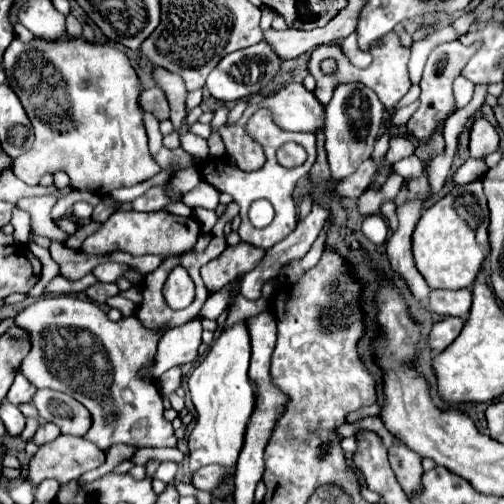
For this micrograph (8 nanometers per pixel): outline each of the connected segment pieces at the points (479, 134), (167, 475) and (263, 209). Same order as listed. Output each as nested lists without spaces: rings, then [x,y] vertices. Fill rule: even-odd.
[[[478,118],[472,126],[472,132],[470,132],[470,154],[472,154],[472,158],[484,158],[484,156],[496,152],[498,144],[500,144],[500,136],[494,130],[494,126],[488,120]]]
[[[162,462],[162,464],[158,466],[158,470],[154,472],[154,478],[162,480],[162,482],[166,482],[166,484],[170,484],[170,482],[174,480],[174,476],[176,476],[176,464],[174,464],[174,462]]]
[[[267,200],[253,202],[248,212],[251,223],[257,228],[268,226],[273,221],[274,216],[274,208]]]

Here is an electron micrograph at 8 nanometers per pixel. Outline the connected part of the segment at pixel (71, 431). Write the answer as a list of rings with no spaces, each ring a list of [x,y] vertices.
[[[36,390],[32,404],[46,422],[52,422],[60,428],[60,434],[84,436],[92,424],[90,412],[80,402],[58,390]]]

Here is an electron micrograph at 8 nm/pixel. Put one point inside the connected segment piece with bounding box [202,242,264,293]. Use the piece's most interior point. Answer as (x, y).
(243, 258)

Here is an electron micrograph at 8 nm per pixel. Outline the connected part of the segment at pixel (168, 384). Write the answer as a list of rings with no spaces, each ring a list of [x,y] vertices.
[[[170,368],[168,372],[164,372],[160,378],[158,378],[158,388],[164,396],[164,406],[170,408],[170,402],[168,402],[168,396],[172,392],[176,392],[176,388],[182,384],[182,370],[180,368]]]

